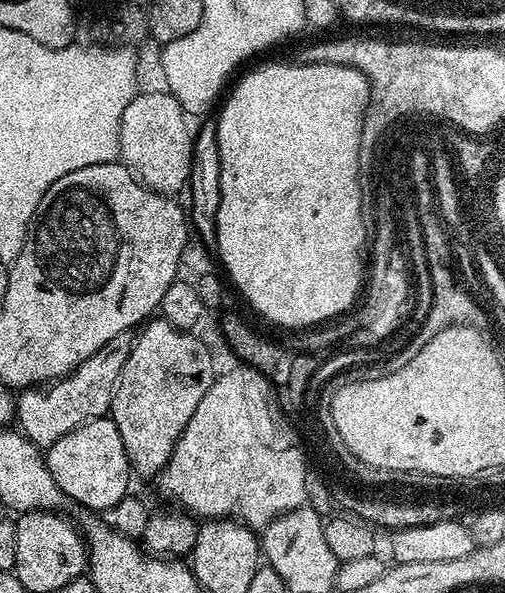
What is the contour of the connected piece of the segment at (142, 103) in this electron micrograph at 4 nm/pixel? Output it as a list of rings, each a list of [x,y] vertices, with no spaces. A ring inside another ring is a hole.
[[[160,91],[160,93],[143,93],[140,92],[132,101],[129,103],[129,107],[125,107],[125,115],[121,115],[121,131],[119,132],[119,157],[121,158],[122,164],[126,165],[148,189],[156,193],[165,193],[168,195],[178,194],[178,189],[181,190],[188,184],[190,179],[191,171],[191,152],[192,152],[192,140],[193,140],[193,129],[187,126],[187,121],[189,122],[188,114],[183,112],[181,103],[177,103],[177,99],[173,94]]]

